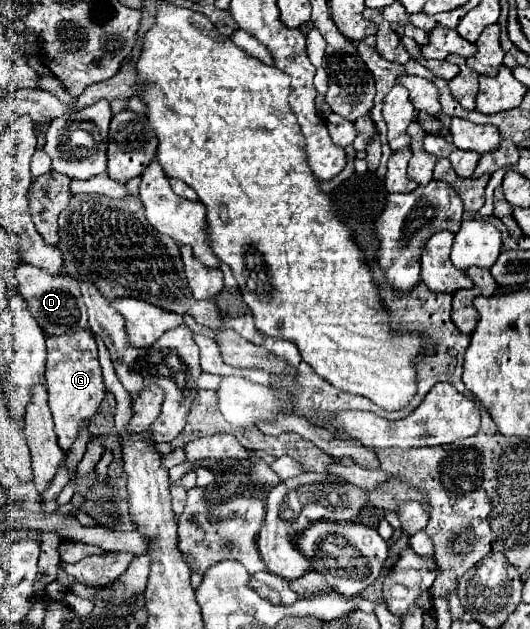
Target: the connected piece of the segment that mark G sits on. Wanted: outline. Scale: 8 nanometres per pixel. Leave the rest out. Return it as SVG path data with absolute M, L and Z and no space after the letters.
M77 331L71 335L47 337L47 391L49 409L55 423L59 447L67 453L77 441L77 435L93 419L99 403L105 397L101 365L97 359L97 345L91 331Z

